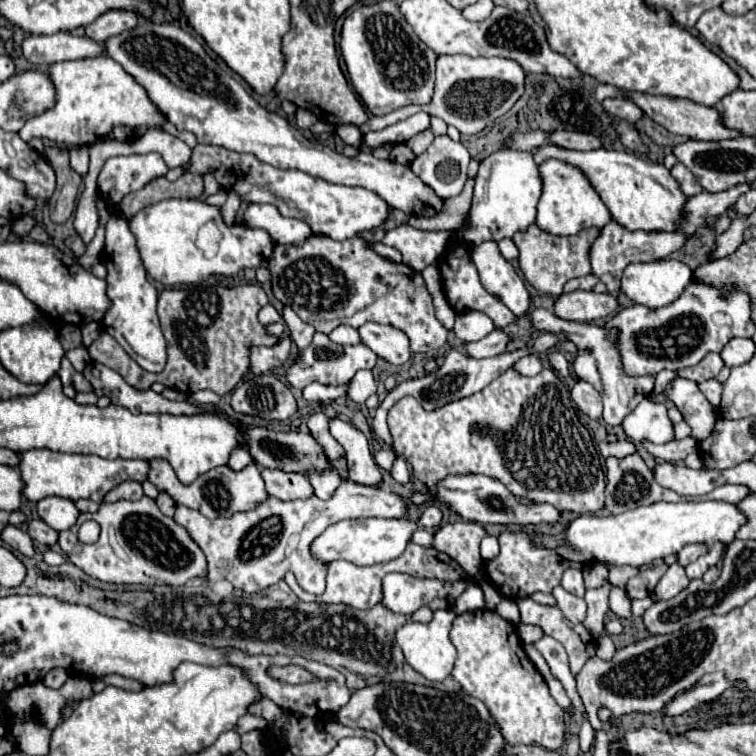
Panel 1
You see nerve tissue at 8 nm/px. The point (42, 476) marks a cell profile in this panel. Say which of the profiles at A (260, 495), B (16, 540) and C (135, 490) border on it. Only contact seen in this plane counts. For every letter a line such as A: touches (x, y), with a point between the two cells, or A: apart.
A: touches (148, 469)
B: apart
C: touches (120, 483)

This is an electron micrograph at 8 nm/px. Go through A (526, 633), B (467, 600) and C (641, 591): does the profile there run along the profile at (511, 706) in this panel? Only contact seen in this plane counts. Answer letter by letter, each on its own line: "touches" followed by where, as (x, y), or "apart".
A: touches (518, 635)
B: touches (471, 610)
C: apart

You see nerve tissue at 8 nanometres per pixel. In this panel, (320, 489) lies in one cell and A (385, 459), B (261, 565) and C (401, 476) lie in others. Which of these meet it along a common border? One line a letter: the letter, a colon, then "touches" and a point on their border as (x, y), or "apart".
A: apart
B: touches (331, 494)
C: apart

